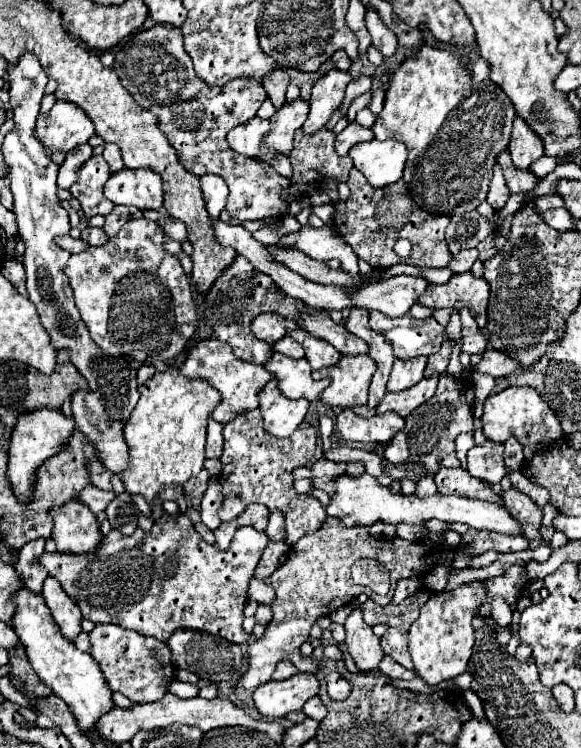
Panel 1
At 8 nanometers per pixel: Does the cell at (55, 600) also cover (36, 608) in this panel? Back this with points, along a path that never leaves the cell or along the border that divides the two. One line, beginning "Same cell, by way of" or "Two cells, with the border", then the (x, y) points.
Two cells, with the border (41, 593), (46, 602), (46, 607), (51, 611), (54, 621), (60, 628), (61, 634), (66, 639), (74, 642)

